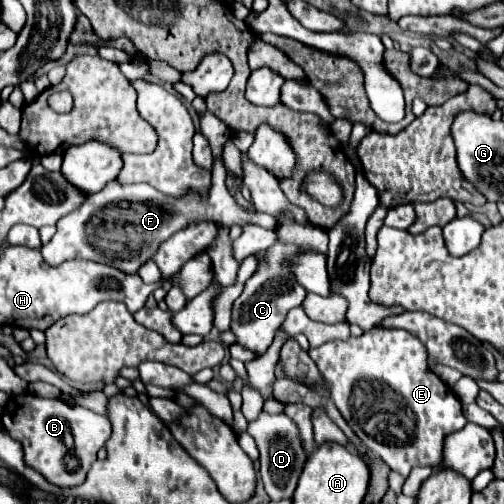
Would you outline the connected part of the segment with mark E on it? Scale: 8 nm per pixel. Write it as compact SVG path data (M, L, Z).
M369 330L361 338L351 336L345 342L311 348L309 356L329 382L331 400L345 422L375 456L403 478L415 466L439 466L445 436L467 424L461 402L441 378L431 374L423 344L407 330Z

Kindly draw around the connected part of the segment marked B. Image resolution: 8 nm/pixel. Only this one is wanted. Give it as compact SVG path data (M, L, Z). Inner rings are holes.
M35 394L13 396L3 410L1 422L11 438L23 444L25 464L41 472L47 482L61 488L85 482L99 448L103 448L111 436L111 422L107 416L95 414L83 406L71 406L61 398L39 398Z

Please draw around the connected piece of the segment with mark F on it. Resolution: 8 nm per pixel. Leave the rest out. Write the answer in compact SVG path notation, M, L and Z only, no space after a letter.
M223 160L213 164L211 188L203 196L199 192L187 192L181 198L173 198L161 194L149 184L121 184L113 180L101 192L91 194L77 210L69 212L57 222L57 232L49 244L41 248L47 264L61 264L71 258L87 258L101 264L111 264L127 274L135 274L145 262L149 262L157 248L169 240L179 230L199 224L199 222L215 222L215 224L243 224L243 220L251 220L267 230L277 228L277 220L263 212L247 212L243 210L235 198L227 192L225 186L225 168Z

